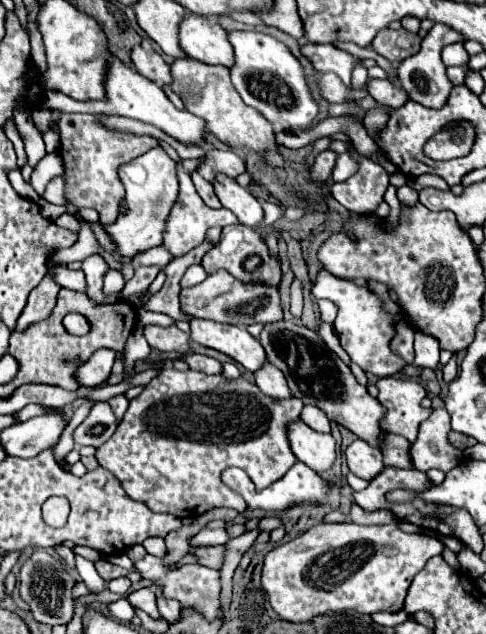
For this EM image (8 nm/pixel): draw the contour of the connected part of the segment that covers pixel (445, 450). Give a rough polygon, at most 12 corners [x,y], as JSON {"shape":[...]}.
{"shape":[[433,407],[411,443],[417,471],[449,471],[463,457],[449,445],[445,407]]}

